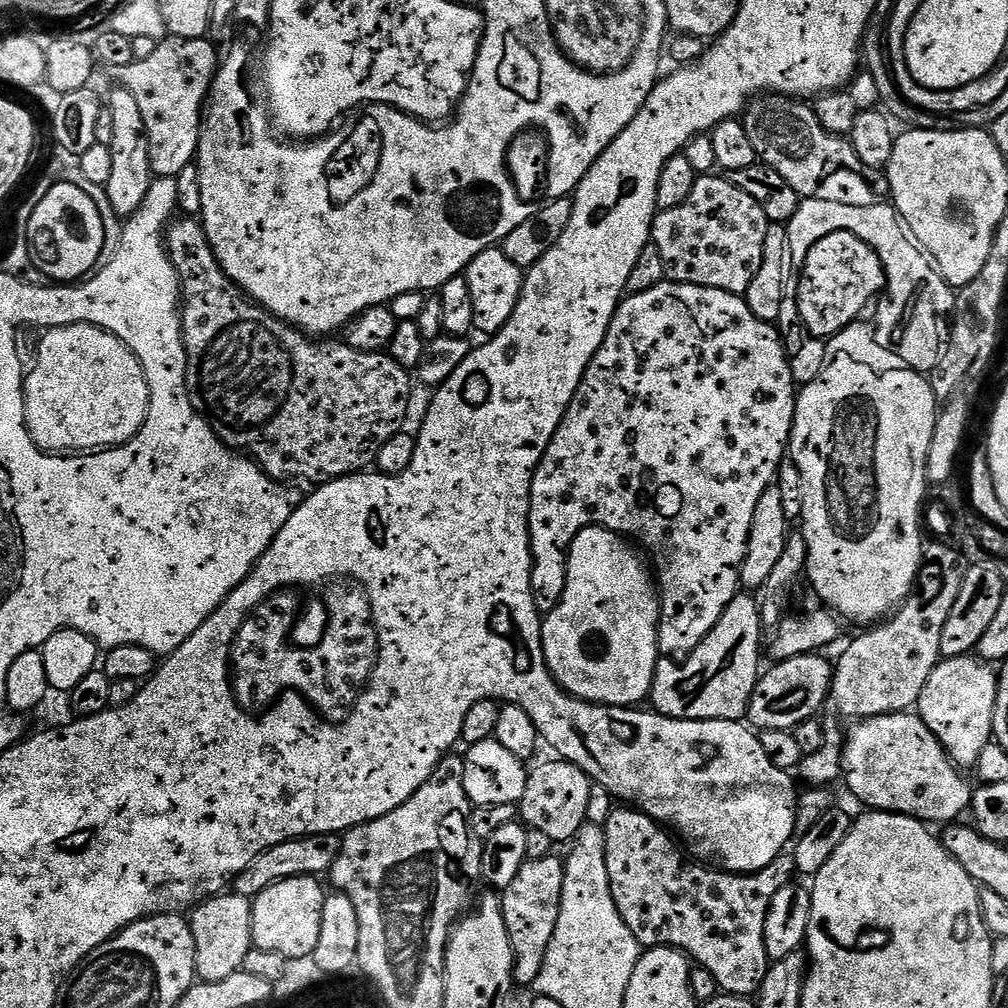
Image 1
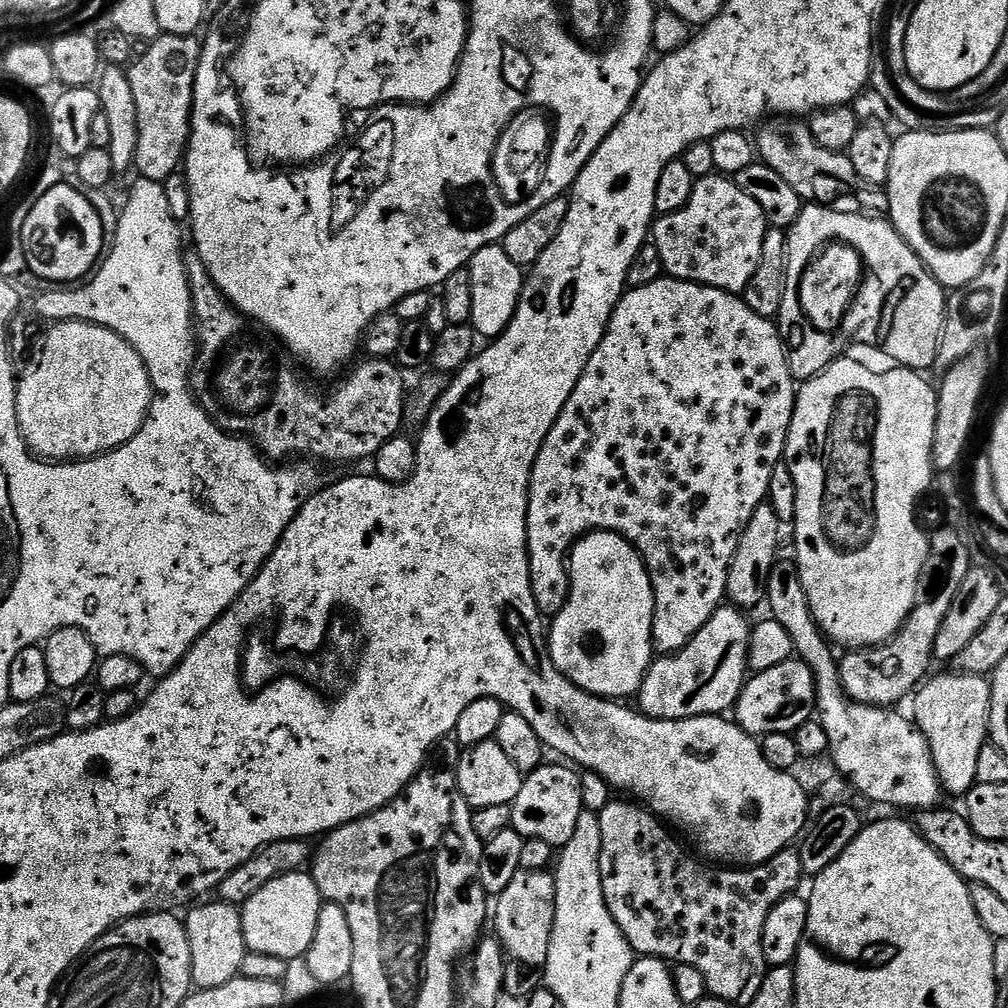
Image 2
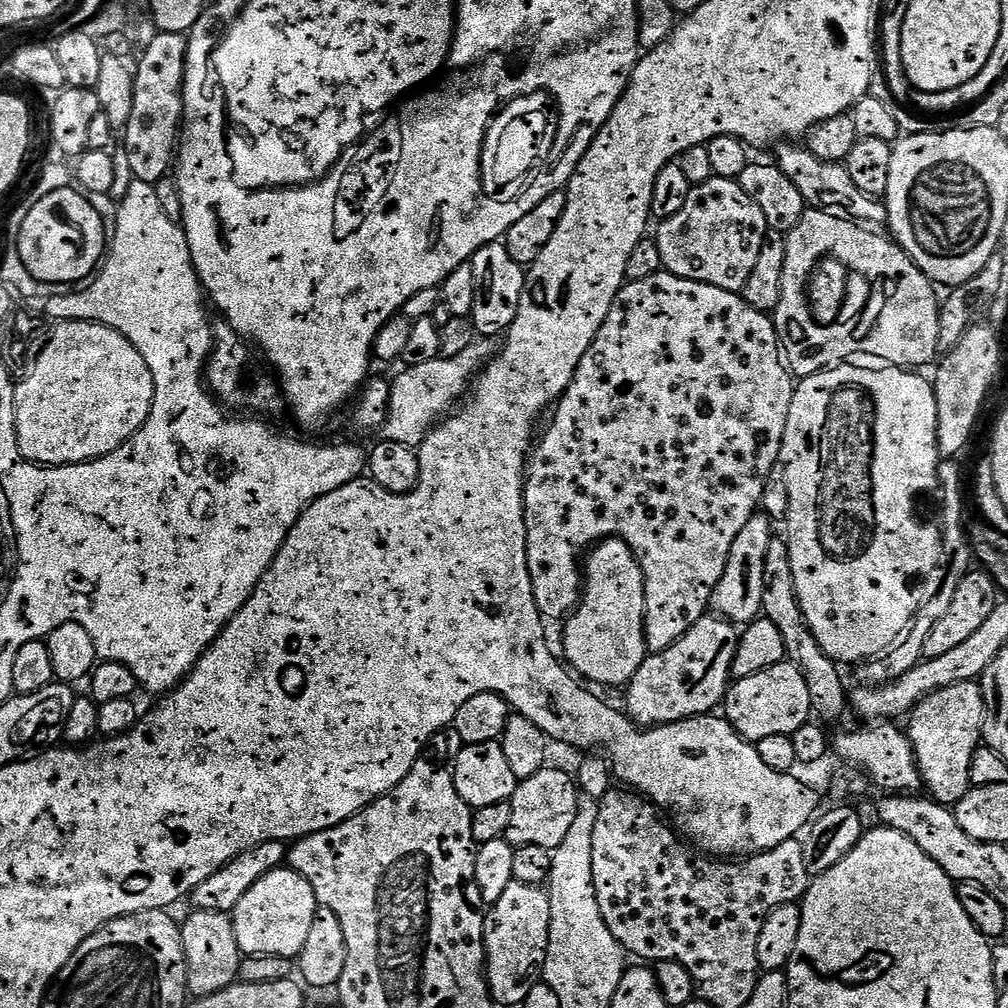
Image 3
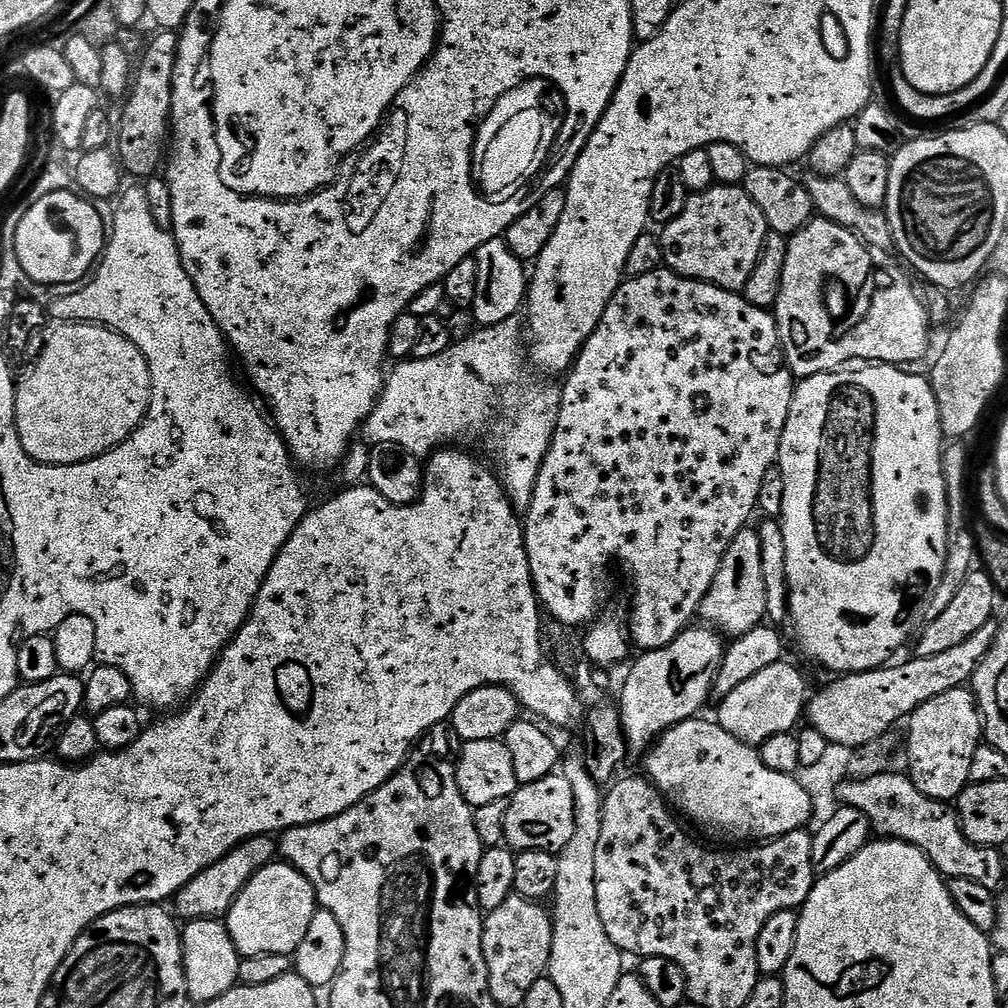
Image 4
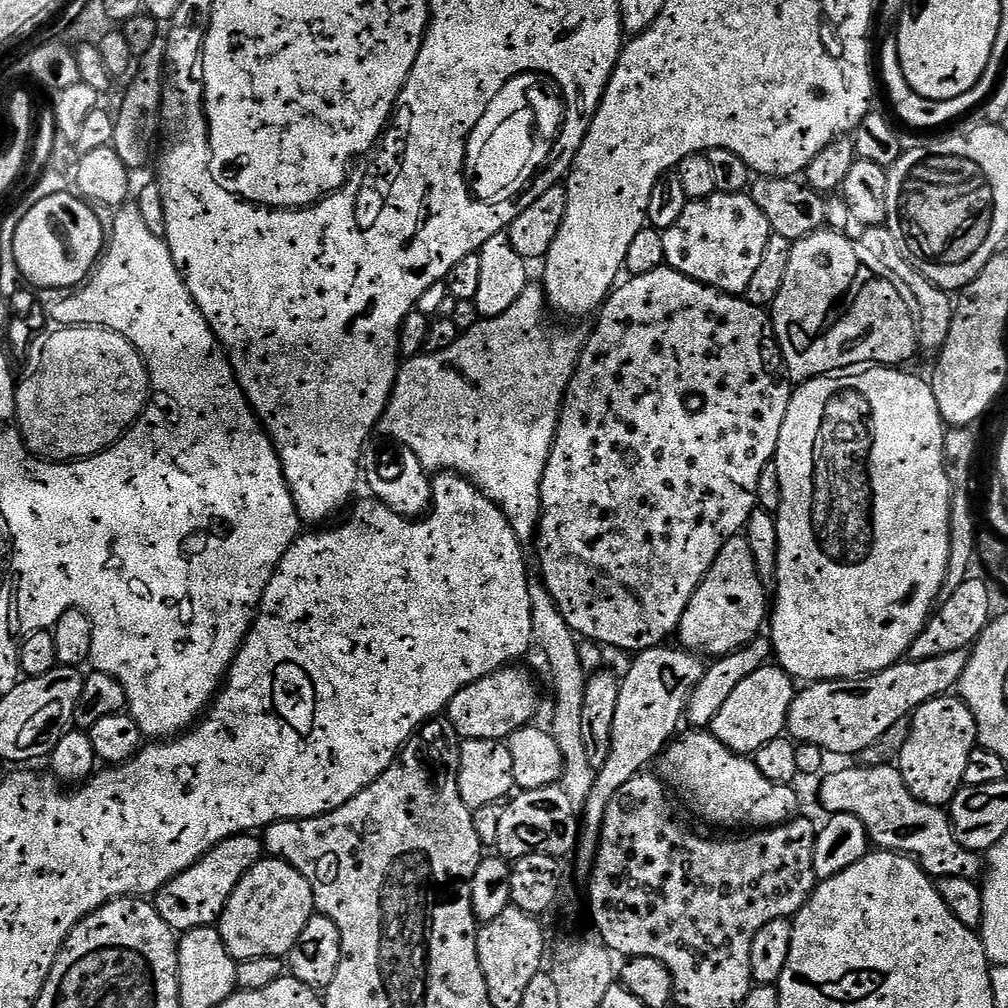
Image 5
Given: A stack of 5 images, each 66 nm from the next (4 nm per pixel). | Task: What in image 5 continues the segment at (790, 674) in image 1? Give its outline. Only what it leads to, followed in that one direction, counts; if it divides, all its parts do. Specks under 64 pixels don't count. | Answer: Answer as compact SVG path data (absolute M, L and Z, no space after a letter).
M765 666L754 670L750 678L738 682L734 694L722 702L722 710L713 718L710 731L731 752L755 754L766 742L785 735L790 706L798 691L791 676L779 666Z

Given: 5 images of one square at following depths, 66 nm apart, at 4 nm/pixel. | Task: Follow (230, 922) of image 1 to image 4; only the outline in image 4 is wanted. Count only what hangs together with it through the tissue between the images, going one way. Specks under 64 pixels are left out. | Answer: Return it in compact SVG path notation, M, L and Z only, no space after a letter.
M223 919L190 920L183 925L184 941L184 981L189 1001L193 1005L203 1006L206 1002L214 1002L214 998L222 998L240 979L240 952L228 933L227 923Z

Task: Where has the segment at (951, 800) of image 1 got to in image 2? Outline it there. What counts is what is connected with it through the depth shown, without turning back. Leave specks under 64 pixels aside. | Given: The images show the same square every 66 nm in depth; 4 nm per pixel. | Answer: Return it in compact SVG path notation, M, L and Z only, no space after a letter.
M777 559L770 570L770 578L766 589L766 605L770 611L771 619L777 620L786 626L790 634L792 651L814 674L816 683L816 712L820 725L826 730L828 739L827 755L832 756L832 764L837 773L852 784L852 787L861 796L873 800L876 804L889 804L892 808L912 808L911 810L927 810L937 807L941 803L942 785L936 767L930 754L930 746L919 728L911 719L908 720L902 713L892 708L873 708L870 704L860 704L844 693L842 678L840 677L840 661L833 645L818 625L814 614L810 610L810 598L806 598L806 590L802 588L800 571L796 569L795 559Z

